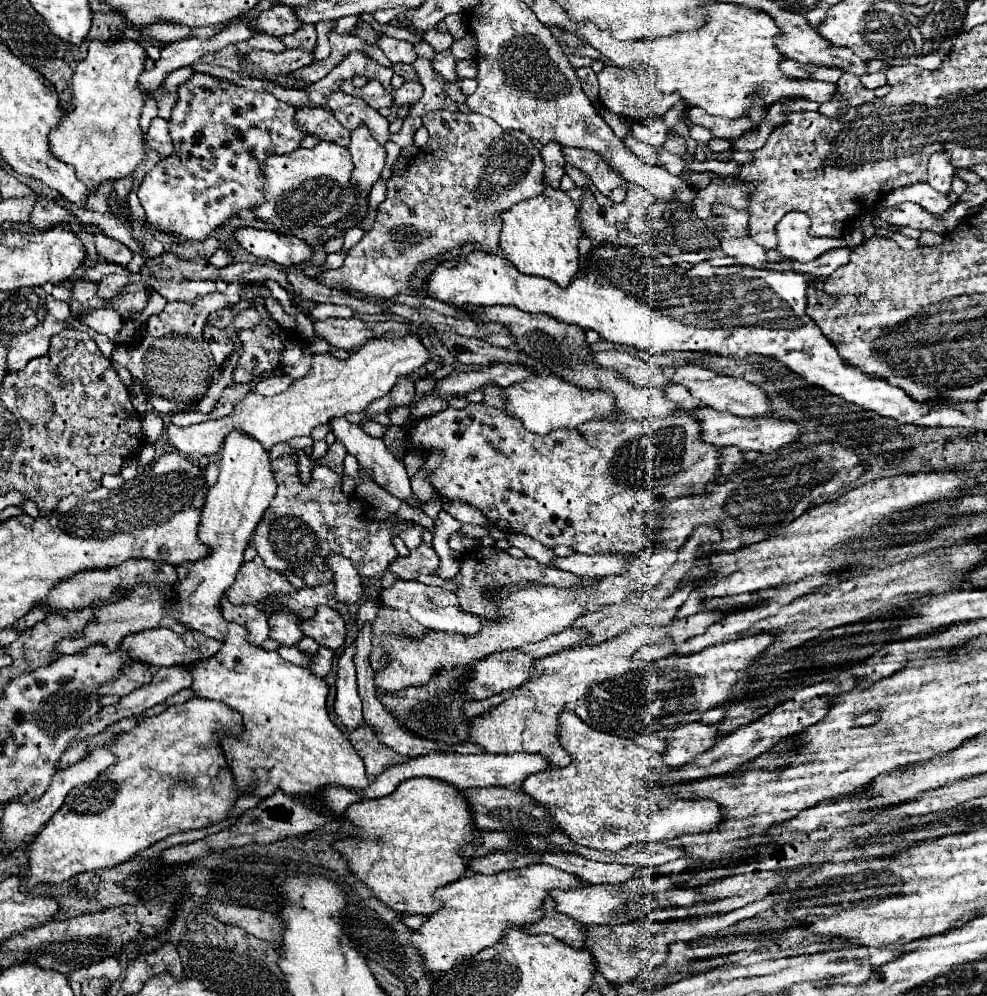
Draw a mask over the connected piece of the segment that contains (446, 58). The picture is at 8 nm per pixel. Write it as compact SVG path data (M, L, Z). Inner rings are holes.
M443 50L435 56L433 60L433 66L435 66L435 72L445 78L445 80L455 80L457 74L455 74L455 56L451 50Z

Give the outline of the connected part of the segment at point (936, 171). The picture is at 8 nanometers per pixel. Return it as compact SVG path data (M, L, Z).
M935 152L929 160L929 178L927 184L935 188L939 194L951 192L951 180L953 180L955 168L949 162L949 156L945 152Z

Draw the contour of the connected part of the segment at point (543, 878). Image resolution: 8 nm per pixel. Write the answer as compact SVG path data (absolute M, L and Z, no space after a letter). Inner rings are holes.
M531 864L497 874L467 874L437 890L435 896L443 902L443 910L431 914L431 918L413 932L411 942L423 954L429 972L445 972L451 966L473 958L483 948L497 944L511 928L537 924L545 916L543 902L551 896L551 890L581 886L589 884L575 874L547 864Z

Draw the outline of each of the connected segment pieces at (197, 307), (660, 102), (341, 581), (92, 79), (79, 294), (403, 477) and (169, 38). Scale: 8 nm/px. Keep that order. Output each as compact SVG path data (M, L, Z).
M229 284L227 292L213 292L209 296L191 302L167 302L161 314L153 314L147 320L147 334L139 336L135 344L115 346L111 362L123 366L131 376L143 386L147 402L157 414L187 412L195 406L209 390L215 374L215 360L211 356L209 344L203 340L203 326L207 314L227 306L237 304L241 296L237 294L239 284Z
M605 64L605 68L597 74L599 80L599 98L601 102L615 114L631 118L631 120L643 120L643 118L661 118L677 100L677 94L663 94L657 88L651 88L647 84L641 84L639 78L629 72L621 70L613 64Z
M335 554L329 568L333 570L333 580L337 586L337 598L341 598L341 602L345 602L345 604L357 602L361 592L363 592L363 584L359 580L355 566L347 558L341 558Z
M117 34L111 42L91 40L89 54L75 68L71 108L59 128L49 134L49 146L53 156L75 168L77 178L91 192L105 180L129 176L145 160L147 142L139 126L147 100L147 94L139 88L145 60L147 52L137 40Z
M77 280L73 286L73 298L79 302L87 302L89 298L97 296L97 284L91 280Z
M333 418L333 422L329 422L329 426L333 428L335 438L337 438L339 442L343 442L343 446L347 448L347 452L353 454L353 456L359 460L359 466L361 466L363 470L367 470L367 472L373 476L373 480L375 480L381 488L389 490L393 496L397 496L397 498L403 500L403 502L415 500L415 494L413 494L413 490L411 490L411 486L409 486L409 476L407 476L405 464L403 464L401 460L397 460L391 452L387 452L385 444L383 444L379 438L367 436L367 434L359 428L359 424L351 424L351 422L347 422L345 418Z
M161 22L161 24L151 24L151 26L145 26L143 34L149 36L149 38L155 38L159 40L161 44L169 44L169 42L175 42L175 40L183 40L183 38L189 38L189 36L201 36L201 38L207 38L207 36L213 36L217 30L221 30L221 24L219 26L205 26L201 30L189 30L187 26L173 26L169 22Z

